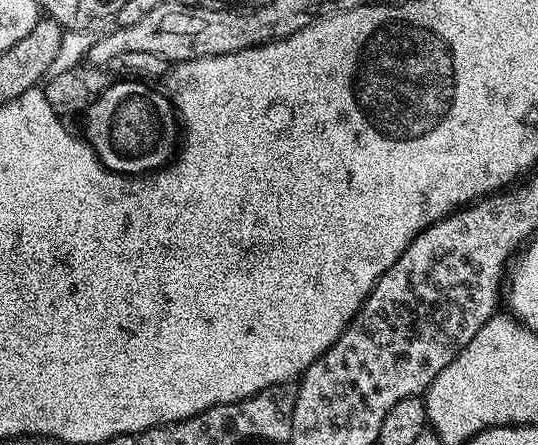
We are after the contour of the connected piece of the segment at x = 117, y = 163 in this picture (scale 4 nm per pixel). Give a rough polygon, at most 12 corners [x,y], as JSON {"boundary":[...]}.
{"boundary":[[116,79],[82,117],[111,172],[166,168],[181,143],[158,87]]}

